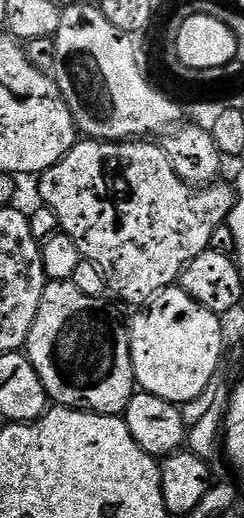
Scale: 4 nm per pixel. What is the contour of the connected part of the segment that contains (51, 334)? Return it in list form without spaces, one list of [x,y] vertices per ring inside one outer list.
[[[72,280],[70,281],[49,281],[42,291],[42,303],[38,307],[38,315],[34,327],[28,336],[26,346],[26,354],[30,363],[33,364],[34,371],[37,372],[38,379],[41,380],[42,387],[48,392],[49,398],[57,406],[65,409],[83,409],[86,413],[101,413],[107,417],[115,417],[123,414],[128,408],[130,399],[138,391],[136,384],[136,376],[134,375],[134,367],[132,366],[132,339],[130,329],[127,324],[120,322],[120,317],[107,305],[104,297],[91,297],[90,295],[82,295],[82,291],[78,291],[78,287],[74,287]]]

